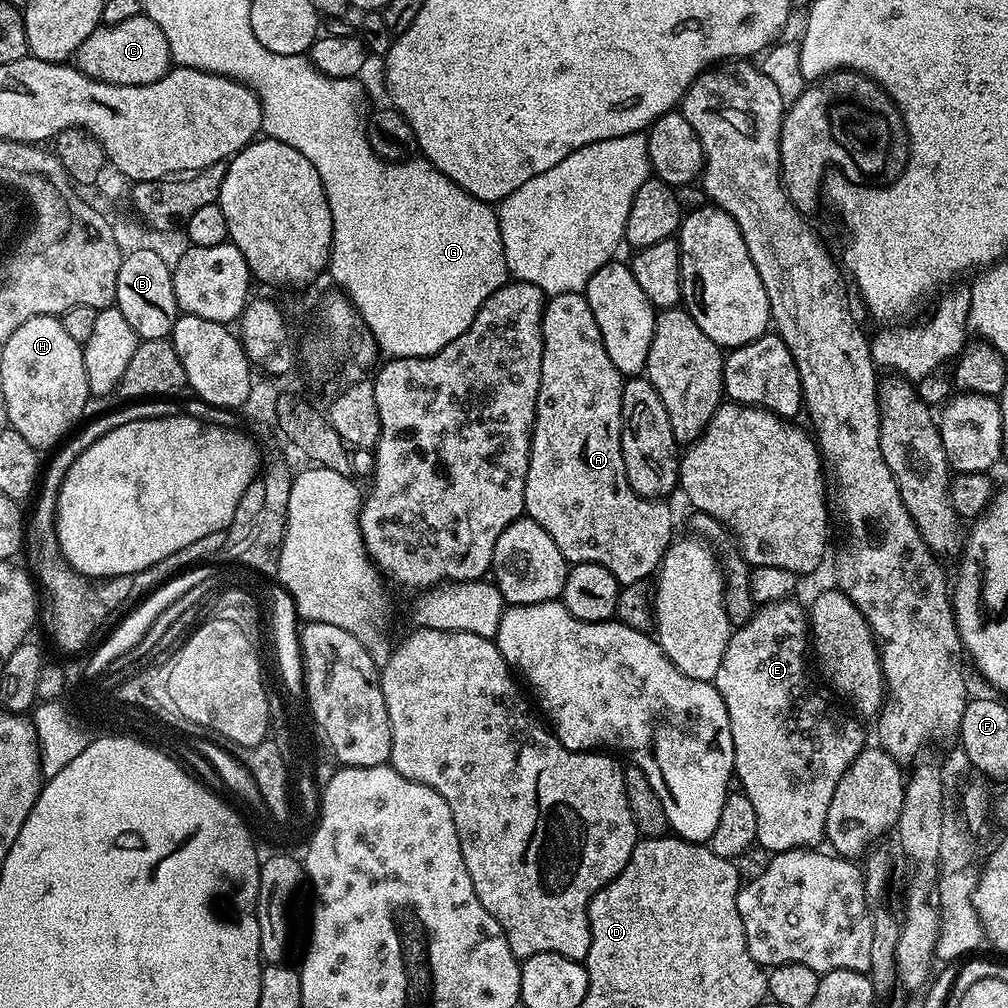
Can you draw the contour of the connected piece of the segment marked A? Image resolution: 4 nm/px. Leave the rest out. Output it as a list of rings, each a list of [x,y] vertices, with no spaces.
[[[583,292],[558,294],[551,297],[544,305],[542,314],[542,378],[538,386],[536,399],[536,420],[532,423],[532,451],[528,453],[528,473],[524,479],[524,510],[527,519],[538,522],[550,538],[554,538],[554,546],[562,550],[564,559],[569,565],[574,564],[601,564],[623,586],[633,584],[639,580],[648,580],[659,569],[664,555],[668,553],[673,543],[672,512],[667,503],[643,500],[630,486],[626,478],[626,466],[622,462],[622,442],[620,441],[620,419],[622,418],[622,390],[625,381],[619,370],[610,362],[610,354],[606,354],[606,346],[602,342],[602,330],[598,330],[598,322],[594,318],[594,310],[590,310],[590,302]]]

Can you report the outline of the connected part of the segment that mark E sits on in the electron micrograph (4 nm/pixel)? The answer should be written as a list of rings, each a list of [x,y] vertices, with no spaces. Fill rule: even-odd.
[[[781,598],[771,603],[757,607],[748,621],[739,625],[733,631],[730,642],[726,646],[726,654],[722,654],[722,666],[718,666],[718,674],[715,678],[718,694],[722,694],[722,702],[726,702],[726,710],[730,714],[730,730],[734,734],[734,762],[736,763],[735,779],[740,780],[739,787],[745,796],[750,798],[750,806],[754,806],[754,814],[758,814],[758,834],[756,844],[764,847],[768,854],[788,852],[792,848],[811,848],[819,845],[825,839],[827,826],[827,811],[830,809],[831,799],[842,778],[847,774],[848,768],[858,758],[866,747],[864,741],[864,728],[852,716],[843,716],[834,705],[828,704],[828,700],[820,692],[812,689],[808,681],[808,672],[804,669],[804,655],[810,652],[810,623],[809,613],[794,598]]]

